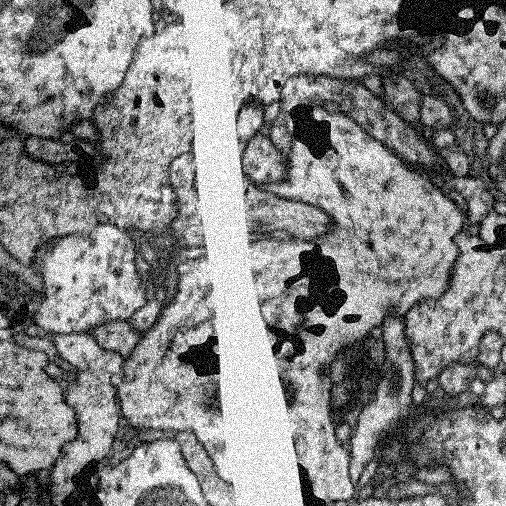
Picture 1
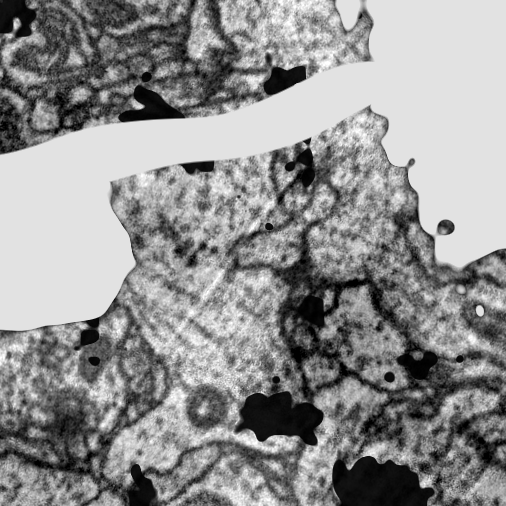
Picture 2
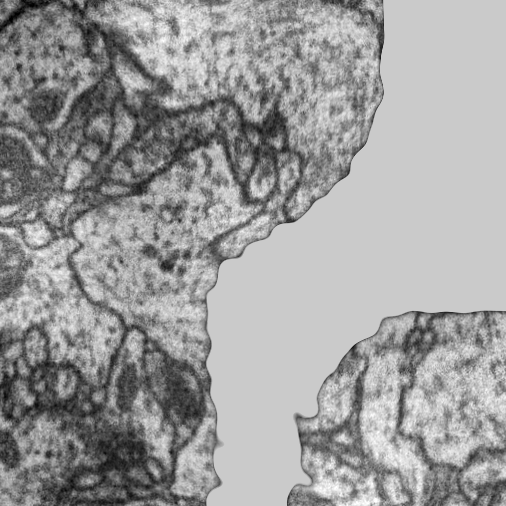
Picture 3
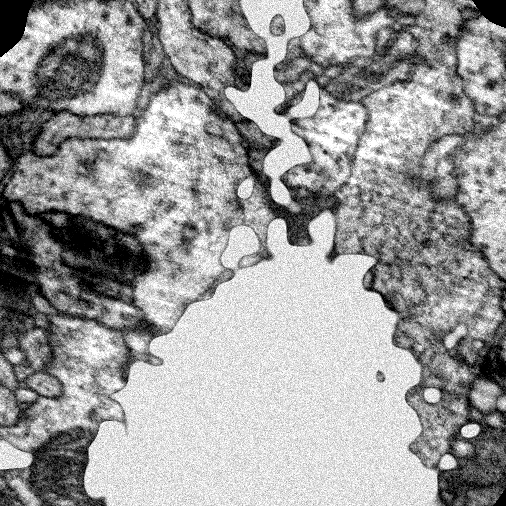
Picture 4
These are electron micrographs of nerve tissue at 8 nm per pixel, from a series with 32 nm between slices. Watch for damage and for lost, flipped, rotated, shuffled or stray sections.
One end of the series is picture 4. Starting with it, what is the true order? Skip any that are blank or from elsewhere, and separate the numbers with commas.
4, 1, 3, 2

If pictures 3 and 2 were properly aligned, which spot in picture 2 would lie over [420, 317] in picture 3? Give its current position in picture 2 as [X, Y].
[387, 406]

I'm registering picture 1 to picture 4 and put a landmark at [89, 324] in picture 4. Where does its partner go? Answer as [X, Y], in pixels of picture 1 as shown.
[414, 342]

